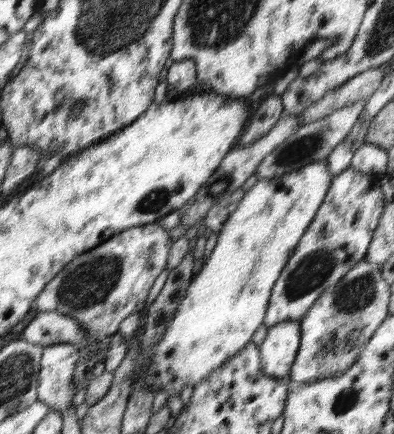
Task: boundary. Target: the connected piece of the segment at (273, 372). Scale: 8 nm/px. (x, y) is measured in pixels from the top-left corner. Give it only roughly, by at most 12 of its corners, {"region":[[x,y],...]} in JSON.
{"region":[[300,321],[268,328],[259,346],[265,374],[288,377],[300,353]]}

